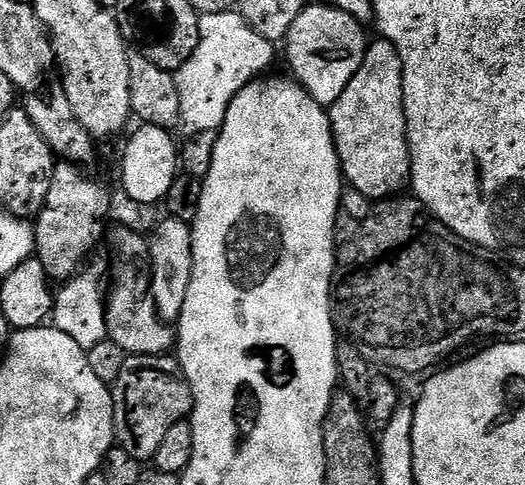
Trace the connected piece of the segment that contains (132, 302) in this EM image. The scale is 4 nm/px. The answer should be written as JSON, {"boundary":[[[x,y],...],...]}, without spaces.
{"boundary":[[[122,228],[114,236],[114,260],[112,276],[118,281],[108,288],[106,302],[106,335],[120,346],[127,356],[165,356],[176,348],[176,332],[158,314],[152,294],[152,266],[150,265],[150,242],[144,235]]]}

